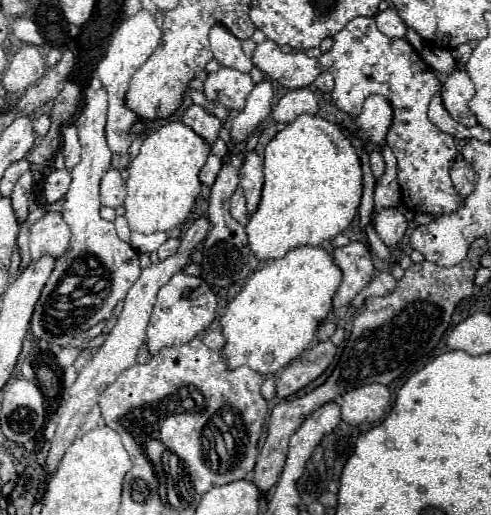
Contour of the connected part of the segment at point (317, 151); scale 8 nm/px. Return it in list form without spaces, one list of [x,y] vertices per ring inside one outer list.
[[[300,115],[288,123],[264,151],[264,187],[246,235],[260,261],[284,257],[300,245],[322,245],[342,233],[354,219],[362,199],[362,167],[348,137],[318,115]]]

